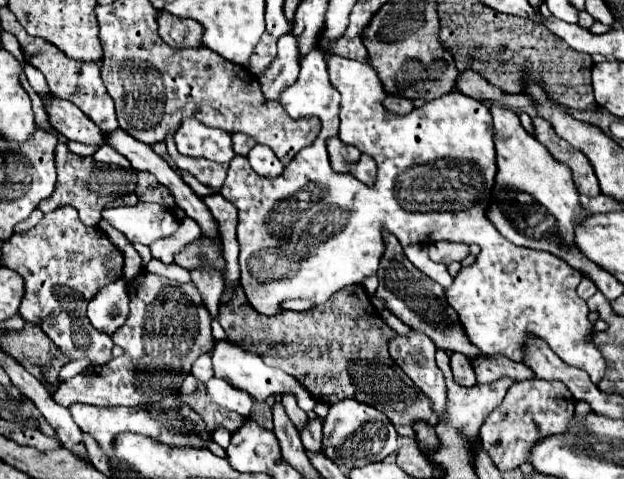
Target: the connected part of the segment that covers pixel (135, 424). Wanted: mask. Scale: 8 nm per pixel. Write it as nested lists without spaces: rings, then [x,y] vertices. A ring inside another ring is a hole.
[[[166,395],[160,403],[160,411],[152,411],[150,407],[112,407],[112,409],[100,409],[100,407],[86,407],[86,405],[72,405],[70,413],[74,417],[74,423],[88,435],[92,435],[102,451],[106,455],[112,455],[112,443],[118,433],[132,431],[148,435],[156,441],[168,443],[168,445],[190,445],[190,447],[206,447],[210,439],[210,431],[206,429],[200,415],[196,415],[190,407],[180,405],[176,401],[176,395]]]

